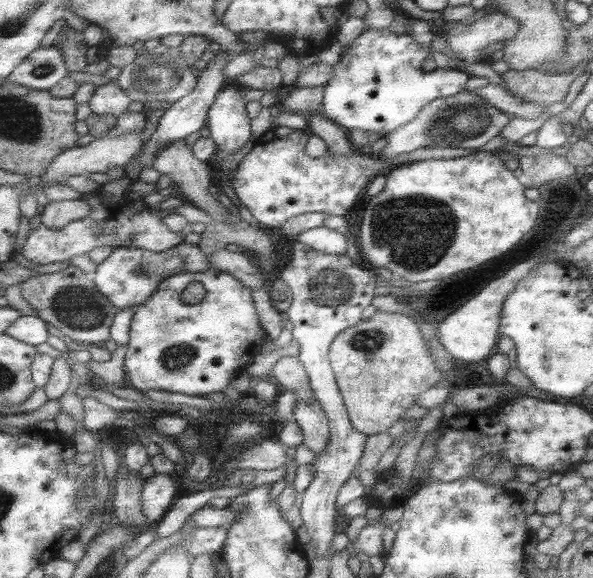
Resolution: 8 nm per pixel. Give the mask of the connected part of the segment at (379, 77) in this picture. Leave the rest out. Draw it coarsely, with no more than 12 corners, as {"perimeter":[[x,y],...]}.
{"perimeter":[[365,29],[333,66],[321,115],[385,137],[470,75],[409,33]]}

